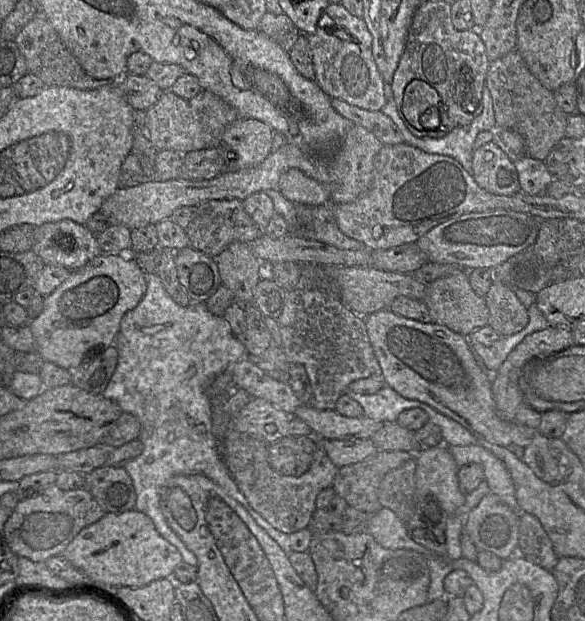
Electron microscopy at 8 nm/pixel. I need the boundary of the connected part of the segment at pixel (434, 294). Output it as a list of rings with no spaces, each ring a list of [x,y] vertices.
[[[455,271],[426,285],[422,301],[427,306],[434,323],[444,325],[453,332],[467,337],[472,332],[488,326],[489,310],[484,298],[476,295],[471,288],[465,271]]]

